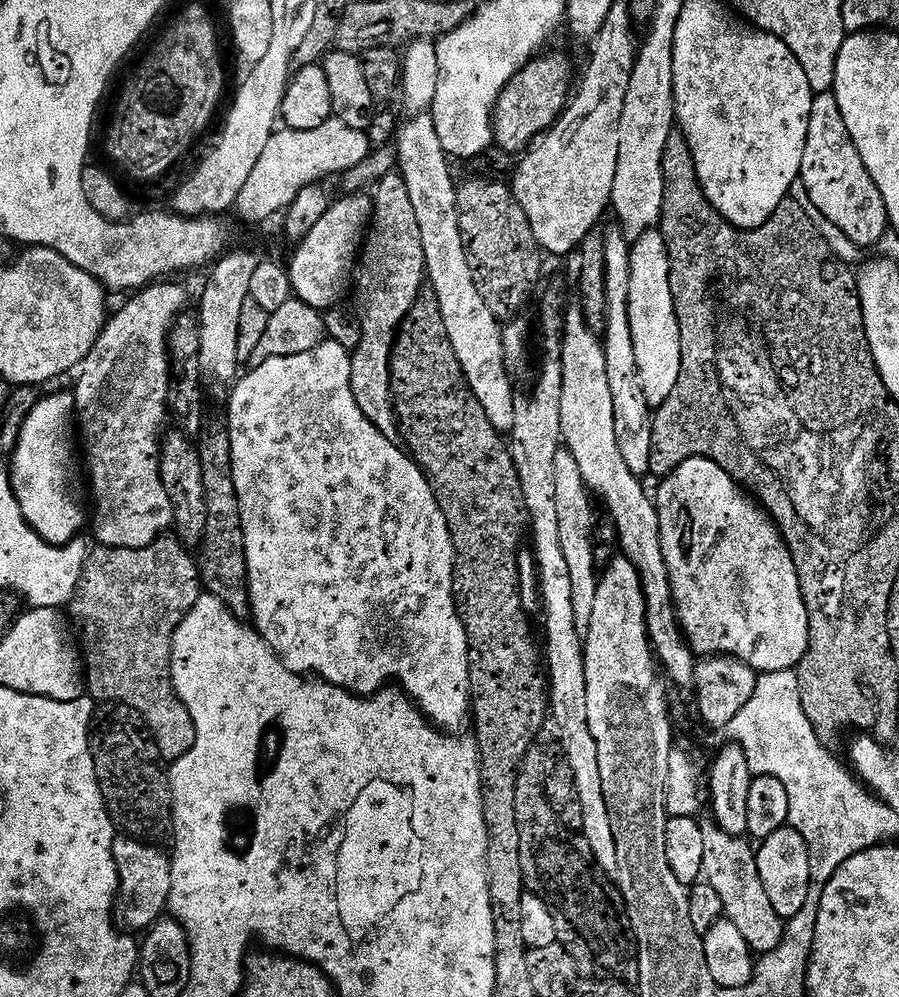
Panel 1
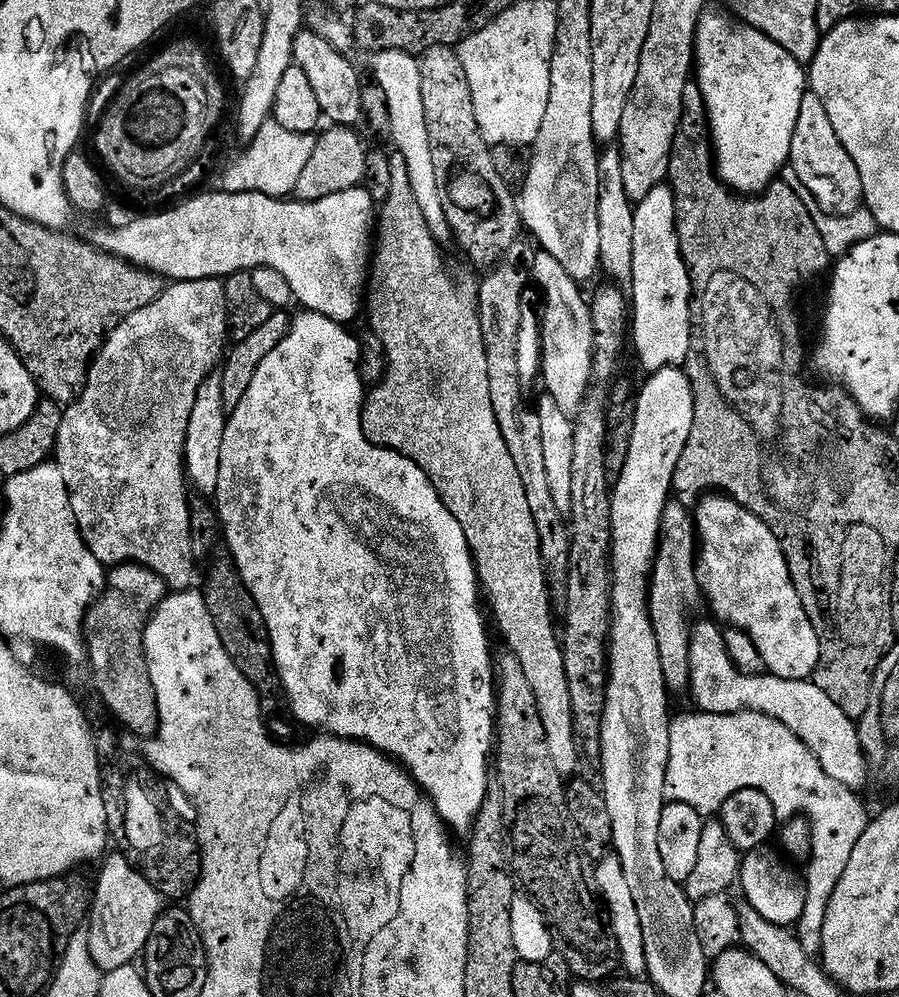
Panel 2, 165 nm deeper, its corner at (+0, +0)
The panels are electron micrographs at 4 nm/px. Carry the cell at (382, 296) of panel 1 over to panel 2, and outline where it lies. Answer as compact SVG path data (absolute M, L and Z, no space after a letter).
M399 154L392 156L390 162L390 178L393 183L390 186L390 198L378 208L378 227L374 232L374 255L370 260L370 275L366 280L366 308L372 311L371 331L382 338L384 347L384 359L386 371L384 379L375 385L376 388L367 393L364 409L362 410L362 430L370 443L379 448L391 448L394 452L401 452L406 458L410 458L430 478L434 490L442 498L442 502L458 518L462 530L466 534L466 542L472 551L472 560L476 564L476 575L479 587L482 589L486 602L492 606L492 612L496 615L496 624L508 643L507 651L518 658L522 671L530 681L530 687L534 690L534 698L538 698L538 715L542 717L542 727L546 729L546 746L550 749L550 759L554 762L554 770L565 778L577 775L582 761L582 748L576 739L576 726L574 724L574 710L570 706L570 682L566 682L566 662L564 661L564 645L558 635L558 624L552 621L552 600L548 597L549 573L544 566L544 559L540 553L538 542L538 526L534 526L534 514L530 514L530 502L526 498L526 486L522 486L522 474L518 474L518 466L514 466L514 457L510 455L506 447L506 438L502 438L502 430L498 430L498 418L494 418L494 406L490 402L490 373L486 366L486 342L482 342L482 326L480 325L480 309L478 296L475 291L460 288L456 285L454 277L448 273L448 264L440 253L441 241L436 240L418 206L418 198L414 198L414 189L410 186L410 174L406 170L406 162Z

